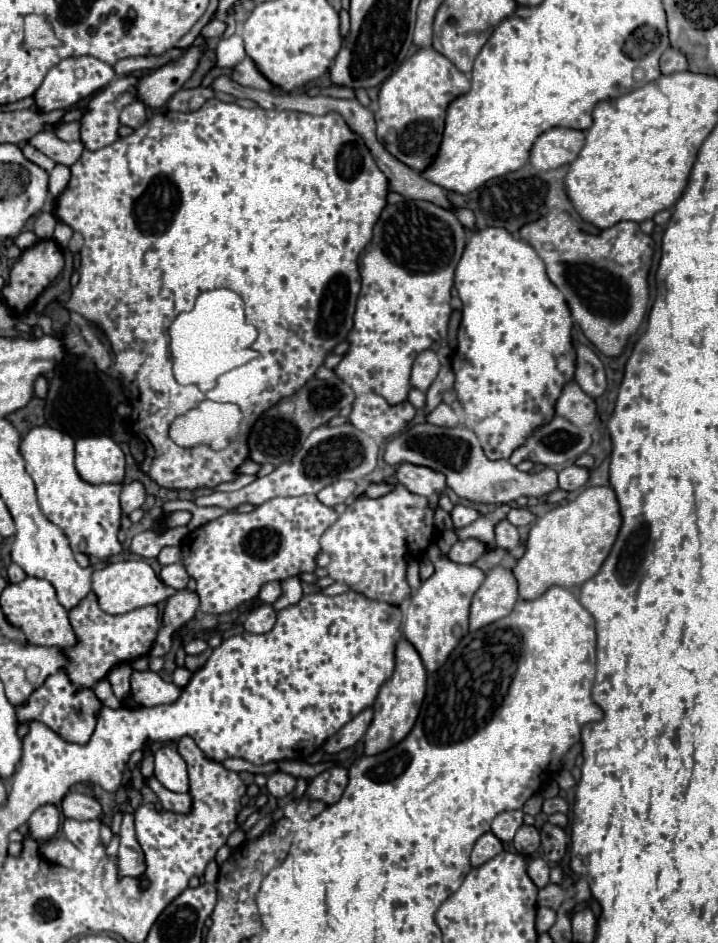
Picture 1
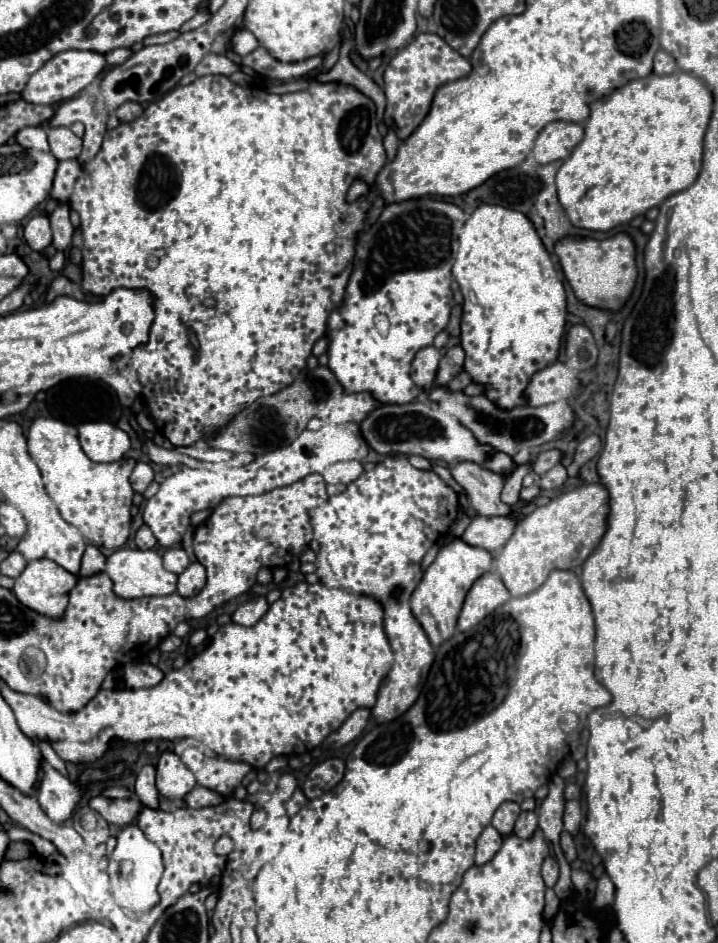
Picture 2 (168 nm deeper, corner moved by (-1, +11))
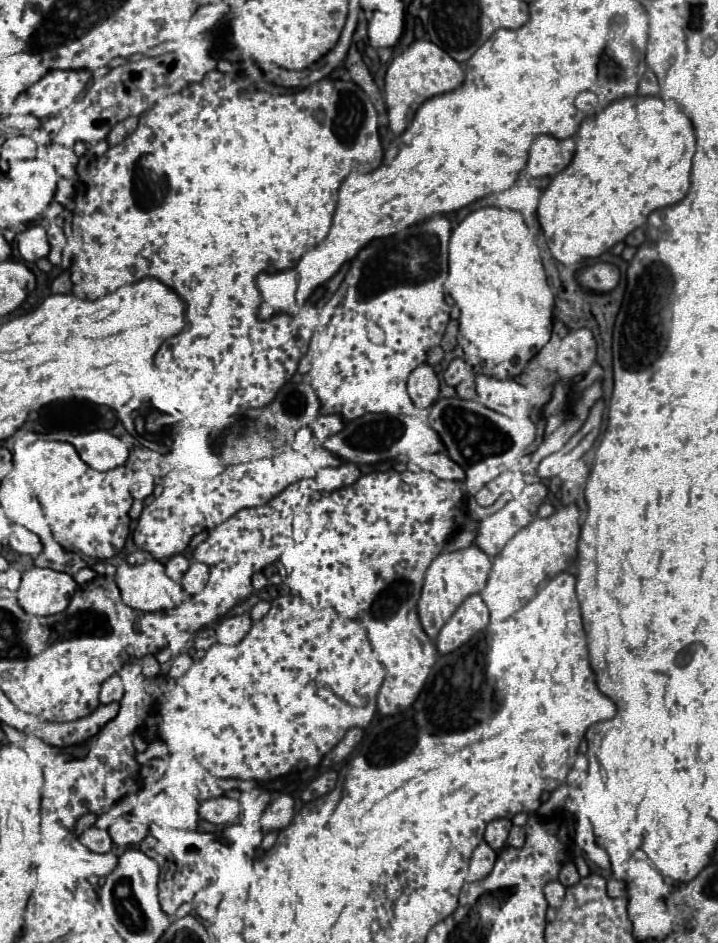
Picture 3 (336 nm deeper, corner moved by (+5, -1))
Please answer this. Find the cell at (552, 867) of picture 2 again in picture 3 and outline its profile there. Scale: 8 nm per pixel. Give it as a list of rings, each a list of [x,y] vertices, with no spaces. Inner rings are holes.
[[[548,882],[544,886],[544,896],[546,896],[546,900],[552,908],[558,908],[564,900],[564,886],[558,884],[558,882]]]

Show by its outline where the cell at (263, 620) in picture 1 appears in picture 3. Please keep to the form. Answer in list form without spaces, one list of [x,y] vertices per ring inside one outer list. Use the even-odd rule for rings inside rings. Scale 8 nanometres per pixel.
[[[250,614],[230,616],[222,620],[222,624],[216,628],[216,640],[222,644],[238,644],[252,628]]]

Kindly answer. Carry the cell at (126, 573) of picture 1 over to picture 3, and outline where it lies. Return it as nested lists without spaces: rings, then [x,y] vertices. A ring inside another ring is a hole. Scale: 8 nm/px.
[[[146,560],[140,566],[120,564],[114,574],[122,602],[130,608],[156,612],[168,610],[182,602],[182,588],[164,574],[164,566],[156,560]]]

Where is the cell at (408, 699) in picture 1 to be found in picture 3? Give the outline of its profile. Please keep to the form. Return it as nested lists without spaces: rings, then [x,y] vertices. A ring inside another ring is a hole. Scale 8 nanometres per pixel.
[[[388,470],[388,472],[366,474],[366,476],[358,478],[354,484],[322,496],[318,502],[312,502],[302,514],[298,514],[294,518],[294,544],[296,544],[296,550],[302,556],[302,560],[308,564],[306,570],[308,570],[308,574],[312,574],[312,578],[314,578],[312,582],[318,586],[318,604],[334,608],[342,618],[360,620],[364,624],[364,628],[368,630],[368,638],[370,638],[368,642],[372,646],[374,658],[380,660],[386,668],[386,680],[384,680],[384,684],[378,692],[378,712],[380,712],[380,716],[396,716],[396,714],[402,714],[406,708],[410,708],[412,702],[418,698],[418,694],[420,694],[420,690],[422,690],[422,686],[424,686],[424,682],[426,682],[426,678],[428,678],[428,674],[430,674],[430,670],[436,662],[436,644],[422,630],[418,614],[416,614],[416,604],[418,604],[418,598],[420,598],[420,590],[422,590],[422,582],[424,582],[424,574],[426,574],[428,566],[444,550],[446,540],[452,536],[452,532],[456,528],[454,514],[456,514],[456,508],[460,506],[460,502],[462,502],[460,482],[440,480],[432,472],[426,472],[426,470],[420,470],[420,472]]]

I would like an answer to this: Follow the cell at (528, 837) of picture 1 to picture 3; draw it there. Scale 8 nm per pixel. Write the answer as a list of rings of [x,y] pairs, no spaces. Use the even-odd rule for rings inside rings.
[[[512,826],[510,830],[510,836],[508,836],[508,844],[514,846],[514,848],[520,848],[526,840],[526,834],[524,834],[524,828],[522,826]]]

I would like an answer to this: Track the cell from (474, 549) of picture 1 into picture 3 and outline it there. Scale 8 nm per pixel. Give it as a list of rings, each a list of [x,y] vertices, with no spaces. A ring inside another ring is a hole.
[[[512,500],[502,510],[480,522],[474,546],[486,552],[488,556],[496,556],[518,530],[530,524],[530,520],[530,512],[520,502]]]

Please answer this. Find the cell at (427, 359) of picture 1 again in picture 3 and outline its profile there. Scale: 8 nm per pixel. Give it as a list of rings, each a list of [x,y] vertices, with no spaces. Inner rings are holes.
[[[420,364],[408,376],[408,394],[418,408],[428,408],[438,398],[440,380],[430,364]]]

